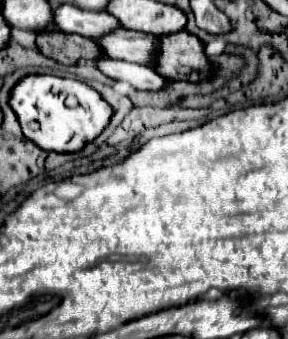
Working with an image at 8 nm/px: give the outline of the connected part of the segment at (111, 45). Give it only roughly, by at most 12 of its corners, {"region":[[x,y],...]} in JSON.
{"region":[[117,28],[95,40],[115,60],[153,64],[157,36]]}

